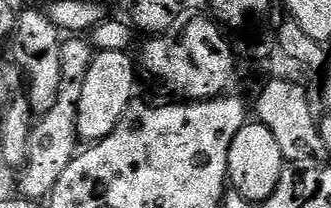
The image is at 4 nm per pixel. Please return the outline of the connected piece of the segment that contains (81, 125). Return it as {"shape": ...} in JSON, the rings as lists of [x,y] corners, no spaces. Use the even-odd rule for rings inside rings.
{"shape":[[[107,50],[97,52],[93,57],[91,66],[81,83],[79,92],[79,110],[77,111],[77,135],[82,141],[96,142],[107,138],[115,126],[119,126],[119,118],[129,105],[134,103],[137,92],[137,72],[139,64],[132,60],[129,52],[119,50]]]}

